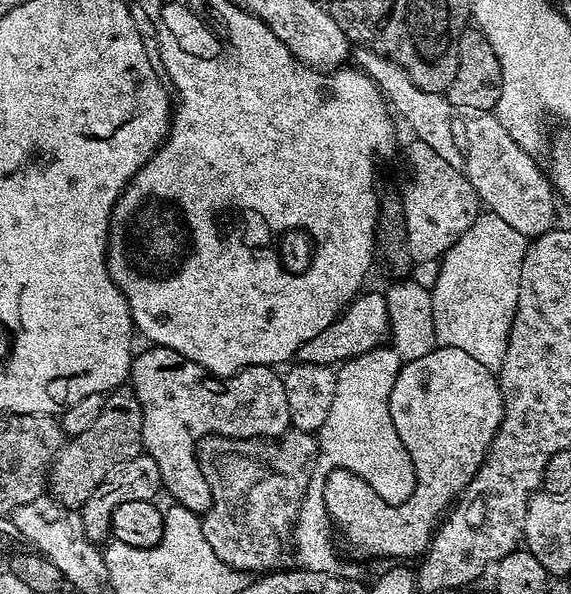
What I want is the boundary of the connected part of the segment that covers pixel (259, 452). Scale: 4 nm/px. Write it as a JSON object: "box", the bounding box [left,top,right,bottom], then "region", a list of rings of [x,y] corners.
{"box":[199,431,317,575],"region":[[[288,431],[278,439],[205,437],[199,442],[199,465],[203,468],[203,474],[211,488],[211,505],[202,514],[201,524],[205,539],[209,547],[213,547],[217,559],[224,561],[229,568],[248,575],[258,574],[271,567],[266,565],[273,564],[292,540],[295,520],[311,478],[311,471],[317,465],[317,452],[316,434],[298,431]]]}

